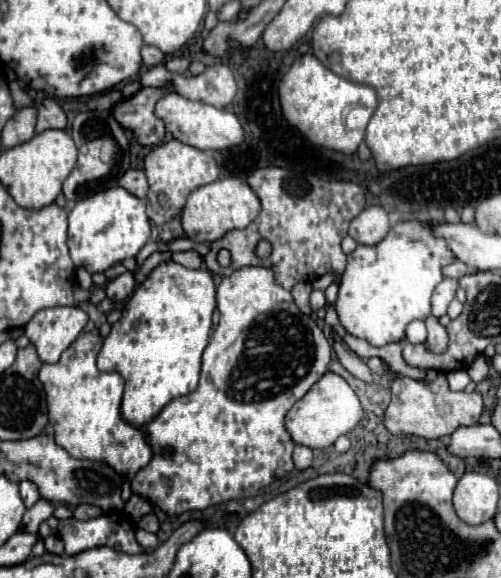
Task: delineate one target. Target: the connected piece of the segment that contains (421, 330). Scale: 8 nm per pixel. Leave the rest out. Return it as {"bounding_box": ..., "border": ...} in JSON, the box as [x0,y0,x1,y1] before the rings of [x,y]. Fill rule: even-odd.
{"bounding_box":[405,322,427,344],"border":[[[411,322],[411,324],[407,326],[407,334],[405,334],[405,338],[407,338],[409,342],[413,342],[413,344],[425,342],[425,338],[427,338],[425,324],[423,324],[423,322]]]}

